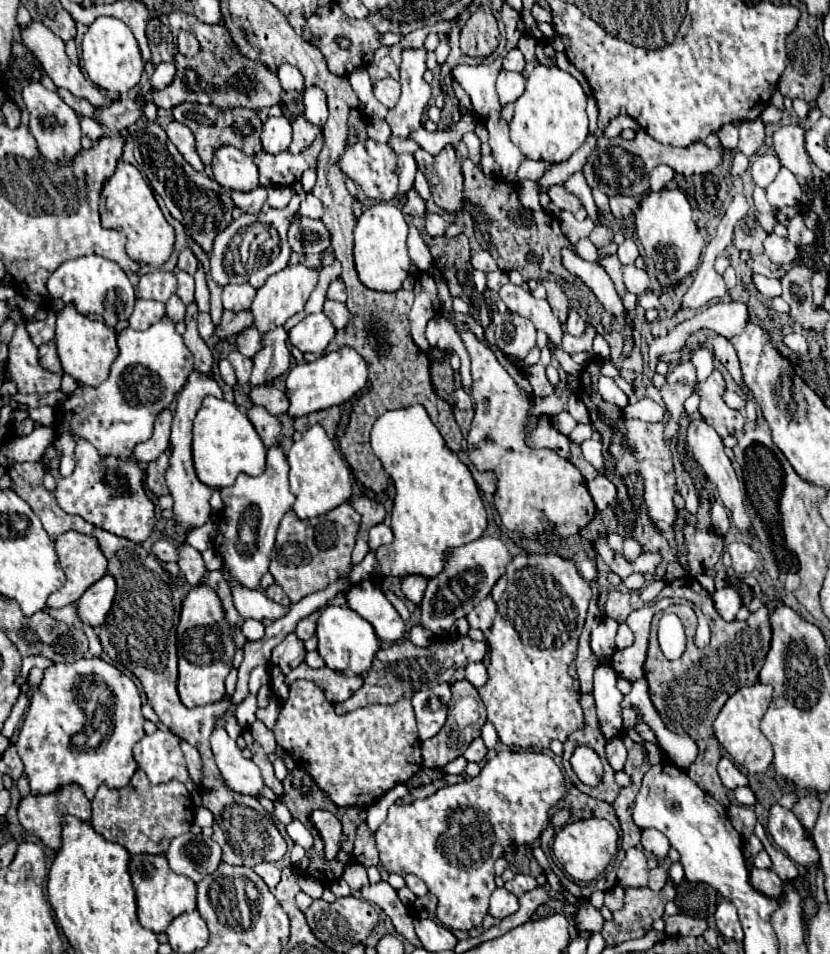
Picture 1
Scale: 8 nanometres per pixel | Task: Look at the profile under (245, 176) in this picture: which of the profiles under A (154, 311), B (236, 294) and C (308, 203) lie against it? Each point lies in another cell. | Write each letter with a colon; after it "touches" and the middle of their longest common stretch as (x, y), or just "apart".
A: apart
B: apart
C: apart

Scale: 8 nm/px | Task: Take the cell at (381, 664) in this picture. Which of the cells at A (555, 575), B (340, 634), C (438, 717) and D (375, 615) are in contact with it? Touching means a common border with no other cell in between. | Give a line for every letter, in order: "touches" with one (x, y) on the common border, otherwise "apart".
A: touches (487, 650)
B: touches (372, 660)
C: touches (432, 686)
D: touches (396, 641)

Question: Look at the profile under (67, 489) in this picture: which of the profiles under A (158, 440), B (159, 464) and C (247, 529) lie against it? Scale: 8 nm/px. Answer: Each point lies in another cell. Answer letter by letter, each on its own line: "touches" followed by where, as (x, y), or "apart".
A: touches (136, 460)
B: touches (144, 476)
C: apart

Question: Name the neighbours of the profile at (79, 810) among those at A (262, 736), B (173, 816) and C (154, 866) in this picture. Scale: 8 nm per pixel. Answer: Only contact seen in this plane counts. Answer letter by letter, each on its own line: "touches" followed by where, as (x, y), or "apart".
A: apart
B: touches (91, 811)
C: apart

